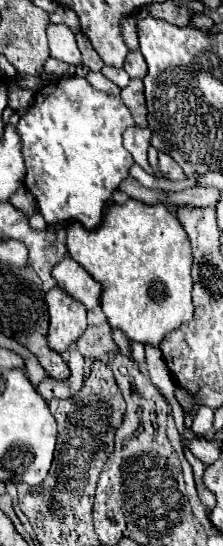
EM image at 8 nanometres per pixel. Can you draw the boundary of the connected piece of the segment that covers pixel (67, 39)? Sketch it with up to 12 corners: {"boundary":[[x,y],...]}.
{"boundary":[[48,24],[50,56],[80,64],[74,32],[64,24]]}

